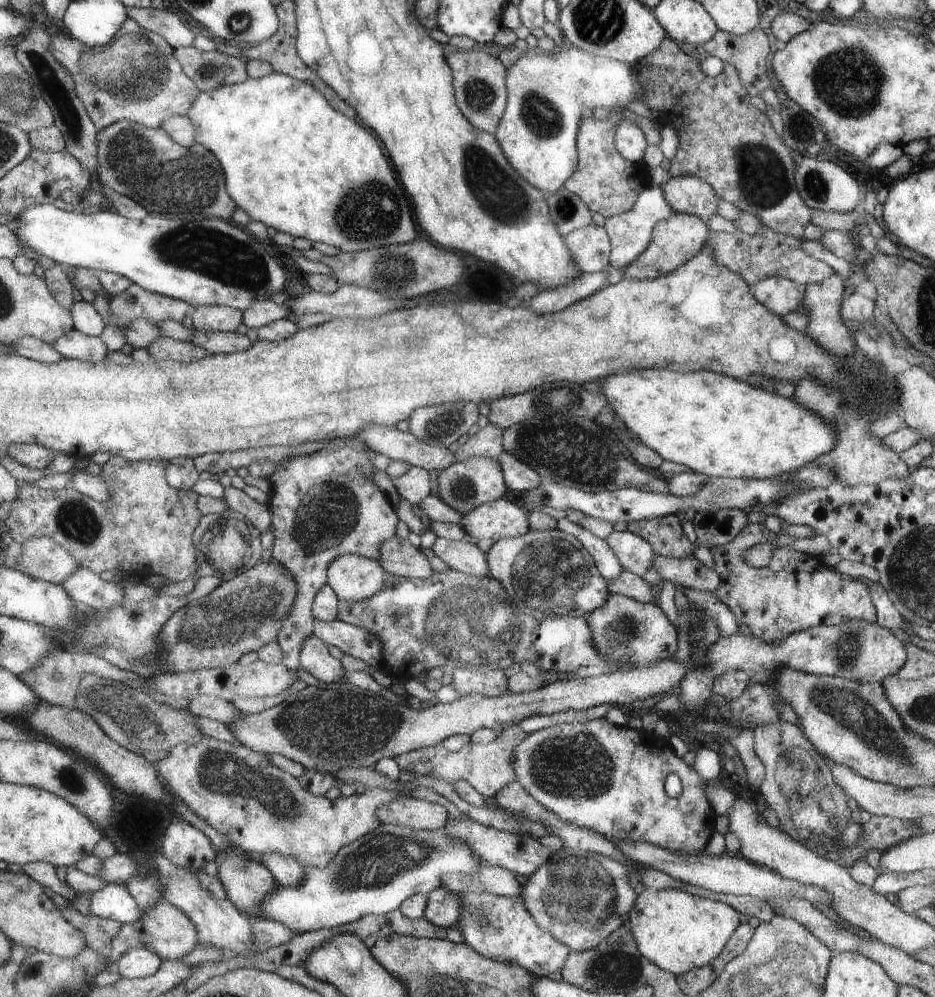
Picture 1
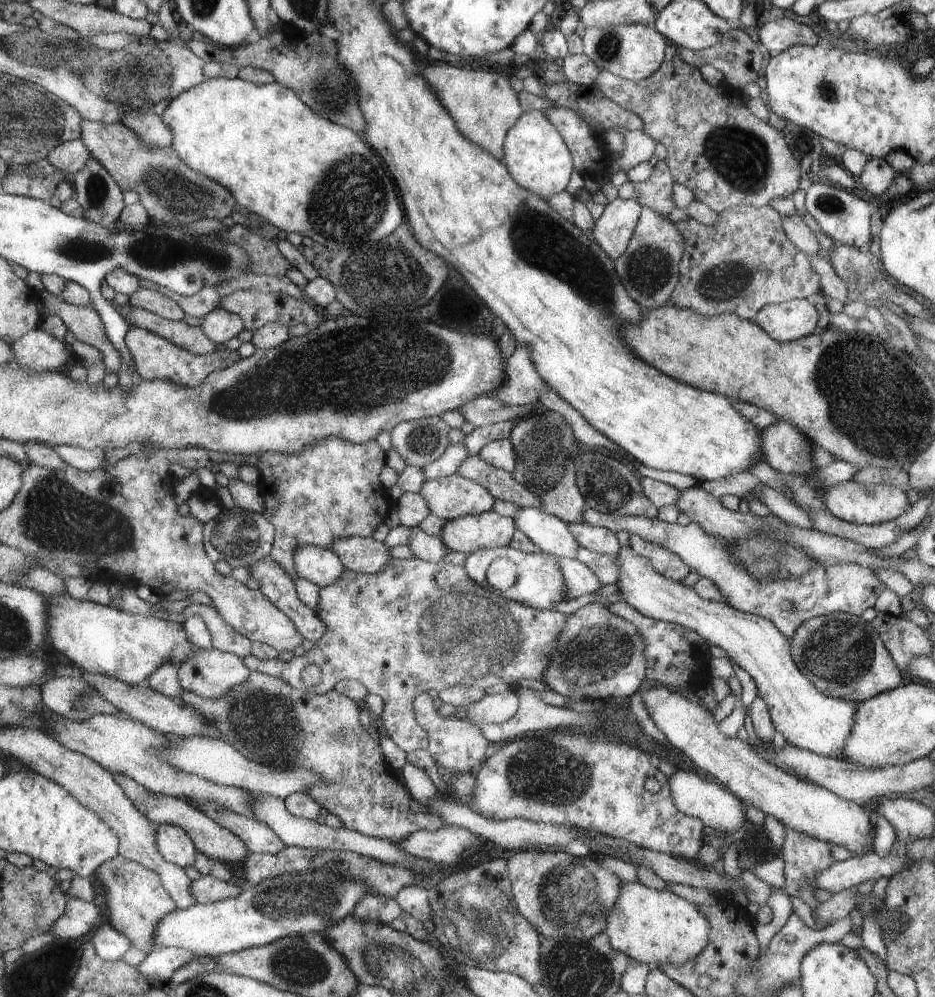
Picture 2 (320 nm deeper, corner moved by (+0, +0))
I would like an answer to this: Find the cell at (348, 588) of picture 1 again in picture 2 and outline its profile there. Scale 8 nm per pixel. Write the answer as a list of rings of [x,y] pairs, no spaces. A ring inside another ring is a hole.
[[[301,545],[294,554],[299,578],[307,579],[320,587],[333,584],[347,569],[341,557],[330,548]]]

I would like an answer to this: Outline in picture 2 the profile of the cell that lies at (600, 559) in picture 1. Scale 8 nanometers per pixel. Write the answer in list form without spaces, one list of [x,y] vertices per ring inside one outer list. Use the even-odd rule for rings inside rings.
[[[537,507],[520,508],[512,519],[516,530],[525,533],[543,554],[571,559],[579,548],[564,521]]]

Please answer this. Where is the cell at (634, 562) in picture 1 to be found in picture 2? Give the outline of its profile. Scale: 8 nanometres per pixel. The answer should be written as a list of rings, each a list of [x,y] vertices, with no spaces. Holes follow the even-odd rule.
[[[568,523],[569,532],[579,547],[585,547],[594,553],[615,555],[620,547],[615,533],[603,527],[594,527],[587,523]]]

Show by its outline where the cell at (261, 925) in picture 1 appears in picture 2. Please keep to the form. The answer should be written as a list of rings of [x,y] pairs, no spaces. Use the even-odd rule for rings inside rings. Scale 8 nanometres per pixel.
[[[157,948],[148,953],[144,960],[136,966],[136,969],[152,980],[171,981],[173,973],[177,969],[184,967],[190,960],[199,958],[201,958],[200,955],[184,948]]]

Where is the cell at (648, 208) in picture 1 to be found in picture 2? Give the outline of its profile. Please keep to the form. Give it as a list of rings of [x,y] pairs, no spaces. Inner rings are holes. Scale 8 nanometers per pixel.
[[[617,197],[608,202],[594,223],[591,232],[595,241],[613,261],[624,252],[633,229],[640,218],[641,206],[636,199],[623,200]]]

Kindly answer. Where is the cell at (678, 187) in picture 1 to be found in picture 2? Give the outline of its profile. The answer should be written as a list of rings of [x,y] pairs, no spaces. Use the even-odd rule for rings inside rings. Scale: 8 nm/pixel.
[[[663,159],[658,160],[649,178],[633,183],[635,199],[641,207],[647,207],[665,217],[675,207],[671,191],[672,184],[673,180],[666,162]]]

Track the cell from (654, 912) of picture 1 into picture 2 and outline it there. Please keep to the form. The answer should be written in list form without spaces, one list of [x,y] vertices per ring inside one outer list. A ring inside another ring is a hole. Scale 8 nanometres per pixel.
[[[622,882],[620,894],[608,914],[603,931],[613,950],[648,965],[681,964],[696,957],[708,944],[708,919],[680,896],[668,890],[655,890],[635,882]]]

